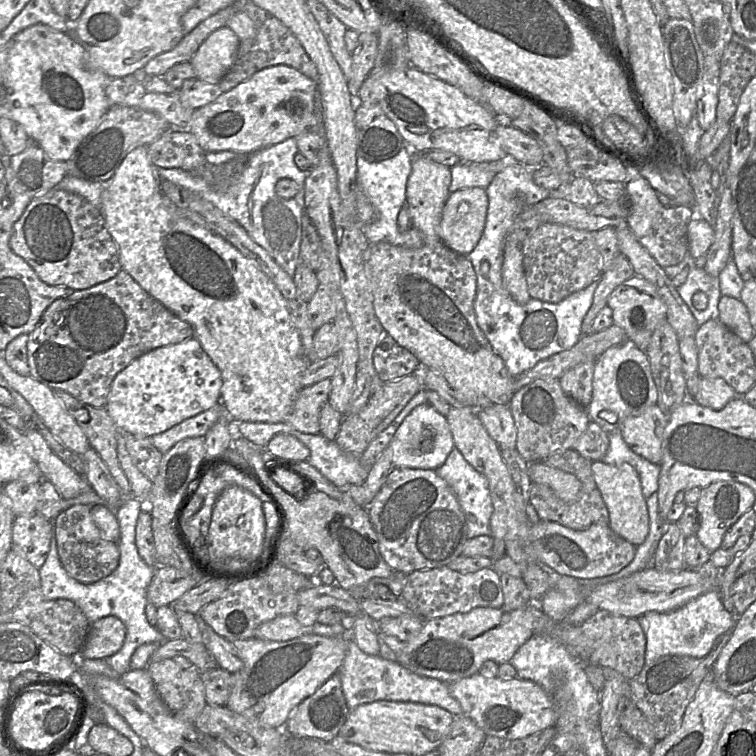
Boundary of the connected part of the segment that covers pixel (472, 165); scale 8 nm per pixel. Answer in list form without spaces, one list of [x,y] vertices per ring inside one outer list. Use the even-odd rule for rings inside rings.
[[[508,156],[494,162],[461,162],[450,167],[451,184],[450,193],[464,188],[479,187],[486,189],[494,177],[501,172],[508,163],[515,161]]]

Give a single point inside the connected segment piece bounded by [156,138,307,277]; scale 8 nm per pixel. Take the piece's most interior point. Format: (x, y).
(273, 223)

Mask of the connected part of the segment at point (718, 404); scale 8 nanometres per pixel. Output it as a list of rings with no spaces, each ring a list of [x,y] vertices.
[[[701,378],[696,393],[688,399],[713,410],[721,410],[737,396],[735,390],[722,378]]]

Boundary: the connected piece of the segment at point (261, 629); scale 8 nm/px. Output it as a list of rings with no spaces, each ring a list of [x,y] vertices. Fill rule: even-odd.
[[[285,615],[259,625],[253,637],[266,641],[289,641],[305,634],[312,634],[312,627],[302,626],[295,615]]]

